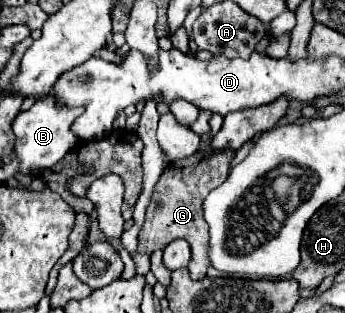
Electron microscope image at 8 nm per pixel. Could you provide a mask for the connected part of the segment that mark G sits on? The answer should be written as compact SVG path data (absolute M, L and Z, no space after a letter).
M203 136L203 150L199 154L193 154L191 158L185 158L183 162L171 162L159 182L153 188L151 202L145 210L145 222L139 230L139 252L133 256L135 272L145 276L149 272L149 256L155 250L163 250L169 242L183 238L191 247L191 260L187 266L193 280L205 278L209 268L207 262L207 222L203 218L203 200L205 196L223 184L223 180L229 174L229 162L235 156L231 150L227 152L211 152L209 150L211 138Z

